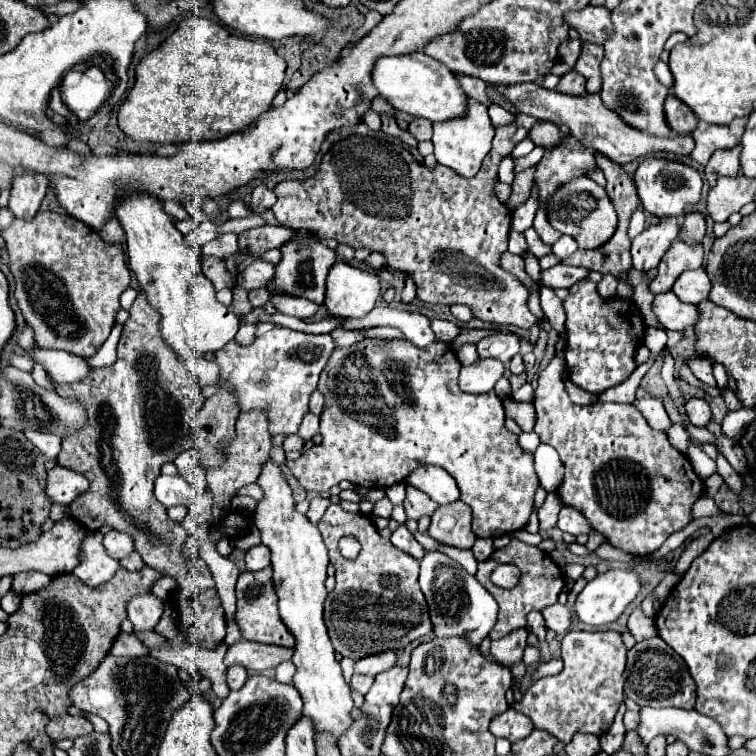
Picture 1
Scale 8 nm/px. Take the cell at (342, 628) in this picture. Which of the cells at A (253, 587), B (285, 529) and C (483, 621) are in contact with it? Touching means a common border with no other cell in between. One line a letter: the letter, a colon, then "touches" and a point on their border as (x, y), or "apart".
A: apart
B: touches (326, 627)
C: touches (424, 598)

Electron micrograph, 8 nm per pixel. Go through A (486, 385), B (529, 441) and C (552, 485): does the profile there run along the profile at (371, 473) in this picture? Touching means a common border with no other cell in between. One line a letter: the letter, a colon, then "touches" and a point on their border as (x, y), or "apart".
A: touches (466, 391)
B: touches (521, 448)
C: touches (535, 471)

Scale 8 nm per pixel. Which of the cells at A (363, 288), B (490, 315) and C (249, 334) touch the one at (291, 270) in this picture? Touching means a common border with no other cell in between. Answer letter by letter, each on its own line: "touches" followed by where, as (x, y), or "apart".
A: touches (326, 280)
B: touches (305, 231)
C: apart

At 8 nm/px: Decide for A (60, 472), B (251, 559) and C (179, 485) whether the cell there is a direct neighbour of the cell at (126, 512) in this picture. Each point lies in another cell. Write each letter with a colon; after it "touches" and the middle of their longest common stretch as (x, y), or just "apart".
A: touches (79, 473)
B: apart
C: touches (154, 495)

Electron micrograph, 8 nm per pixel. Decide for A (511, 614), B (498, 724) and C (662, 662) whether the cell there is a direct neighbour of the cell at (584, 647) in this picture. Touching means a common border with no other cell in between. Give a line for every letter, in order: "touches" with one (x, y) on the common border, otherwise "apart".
A: apart
B: touches (525, 715)
C: touches (623, 673)

